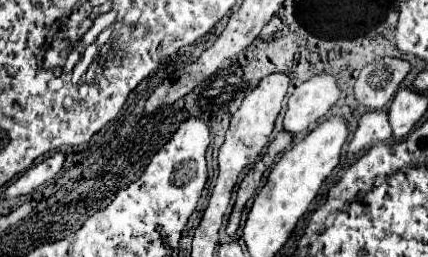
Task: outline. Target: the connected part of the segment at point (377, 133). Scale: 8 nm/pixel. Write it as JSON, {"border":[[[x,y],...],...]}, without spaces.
{"border":[[[373,110],[361,116],[359,128],[347,148],[349,154],[357,154],[377,142],[385,142],[391,138],[391,126],[387,122],[387,112],[385,110]]]}

